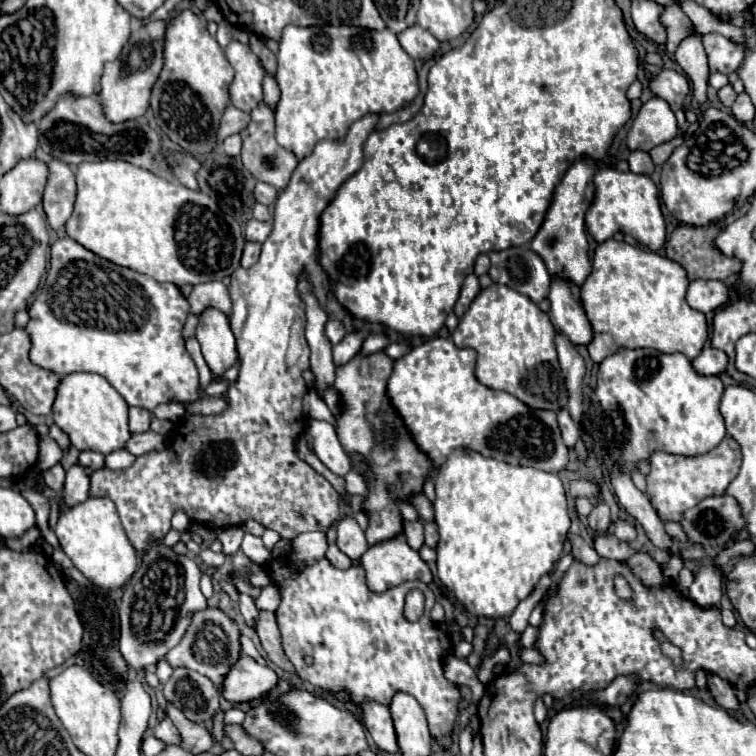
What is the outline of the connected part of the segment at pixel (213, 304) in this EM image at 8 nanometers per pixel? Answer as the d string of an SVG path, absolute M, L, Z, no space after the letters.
M205 282L193 286L189 294L191 314L201 314L205 308L217 308L221 312L231 312L231 298L223 282Z

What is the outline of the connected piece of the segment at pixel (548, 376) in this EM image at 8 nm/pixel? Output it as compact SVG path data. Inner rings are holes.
M491 284L471 302L465 316L453 332L453 342L459 348L477 350L477 380L493 390L503 390L517 396L531 408L559 412L567 406L565 378L559 368L555 350L555 328L549 316L539 306L499 284Z

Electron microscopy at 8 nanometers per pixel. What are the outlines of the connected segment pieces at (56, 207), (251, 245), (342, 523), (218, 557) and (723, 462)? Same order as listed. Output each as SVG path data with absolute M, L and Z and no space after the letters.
M51 160L49 162L49 182L43 194L43 208L47 214L47 222L53 230L65 226L73 212L75 202L75 174L69 164Z
M247 242L247 244L245 244L245 250L243 250L241 266L243 266L243 268L251 268L251 266L259 260L259 252L261 252L261 244L257 244L257 242Z
M347 516L347 518L339 520L339 524L337 524L337 544L339 544L339 550L343 554L347 554L353 562L359 562L363 552L369 548L367 540L365 540L365 534L359 528L359 524L355 522L353 516Z
M207 548L207 550L201 550L199 558L201 558L205 564L209 564L209 566L219 568L219 566L223 564L223 560L225 560L225 554L223 554L223 552L211 552L211 550Z
M725 436L723 442L717 448L709 450L707 454L677 456L669 452L653 452L649 460L651 472L647 474L645 494L651 500L653 508L659 512L661 520L679 522L683 518L683 512L699 504L699 500L725 494L727 486L741 468L741 448L731 436Z

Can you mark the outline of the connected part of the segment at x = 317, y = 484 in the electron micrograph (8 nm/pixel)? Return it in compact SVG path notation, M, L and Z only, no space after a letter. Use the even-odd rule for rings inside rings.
M287 378L285 380L287 384L289 384L289 404L293 404L293 406L289 406L287 410L283 410L283 412L279 412L279 428L275 428L275 426L271 426L267 420L265 420L265 416L261 414L261 410L249 400L249 398L245 398L243 394L239 394L235 388L229 388L227 392L225 392L225 396L227 396L227 400L229 400L229 408L223 412L223 414L219 414L219 416L189 416L189 418L185 418L185 422L179 426L179 432L181 434L185 434L185 450L183 452L175 452L175 450L165 450L165 452L149 452L149 454L145 454L145 456L141 456L141 458L137 458L137 462L131 466L131 468L127 468L127 470L109 470L109 468L103 468L103 470L97 470L97 472L93 472L91 474L91 496L107 496L107 498L111 498L113 502L115 502L115 506L117 506L117 512L119 512L119 516L121 516L121 524L123 524L123 528L125 528L125 532L127 532L127 536L129 536L129 542L131 542L131 546L135 548L135 550L145 550L151 542L157 542L157 540L161 540L169 530L171 530L171 516L177 512L177 510L185 510L195 522L199 522L199 524L207 524L207 526L215 526L215 528L227 528L227 526L241 526L241 524L245 524L249 518L251 520L257 520L259 524L263 524L265 528L271 528L271 530L275 530L281 538L287 538L287 540L293 540L295 536L299 536L299 534L303 534L303 532L311 532L311 530L327 530L335 520L339 520L339 494L337 494L337 490L321 476L321 474L317 474L307 462L303 462L299 456L297 456L297 450L295 450L295 440L305 432L305 416L303 416L303 410L301 410L301 396L303 396L303 392L301 392L301 388L295 388L293 384L295 384L295 380L291 380L291 378ZM293 392L301 392L299 394L299 398L297 398L297 410L295 410L295 394Z

